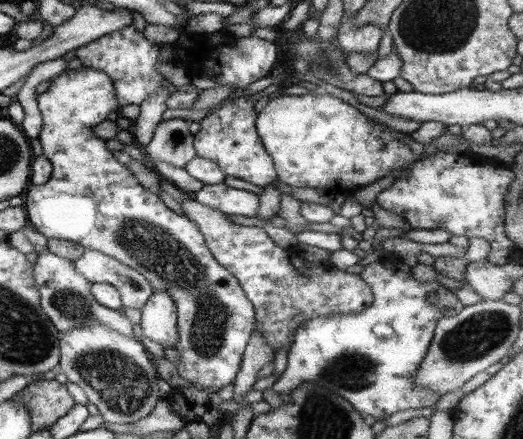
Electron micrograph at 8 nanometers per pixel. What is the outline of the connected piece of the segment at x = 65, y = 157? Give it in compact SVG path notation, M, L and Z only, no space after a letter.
M80 68L60 72L48 84L48 90L37 95L42 115L37 140L42 147L42 155L51 161L52 176L45 185L31 183L23 192L28 223L48 239L70 240L85 249L115 258L140 272L151 283L153 290L165 291L171 296L177 308L180 338L176 340L175 349L181 355L181 361L176 368L182 378L193 382L193 386L175 387L165 399L183 420L188 423L197 421L209 407L207 390L218 392L223 386L233 384L256 326L255 308L240 282L208 249L199 227L184 214L179 215L166 206L157 194L141 186L126 166L115 158L106 140L94 135L94 128L107 119L109 113L119 111L113 80L95 68Z

